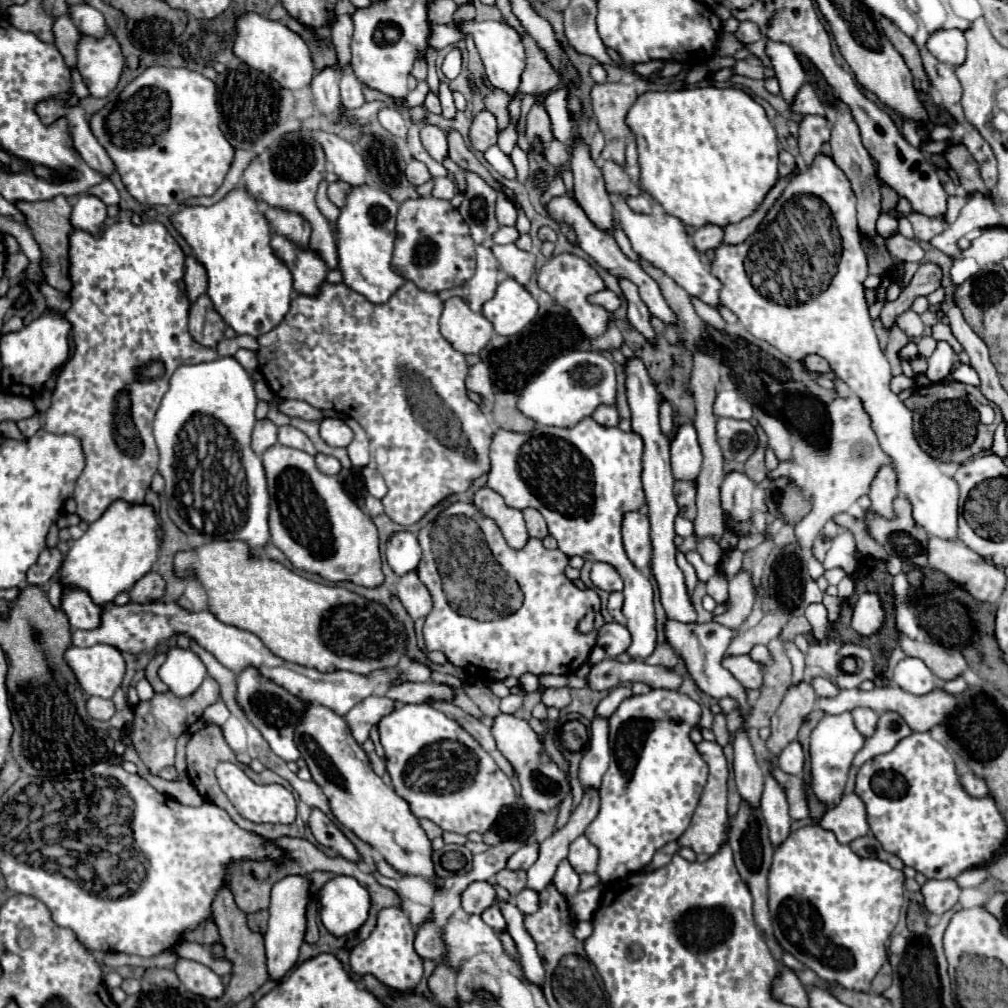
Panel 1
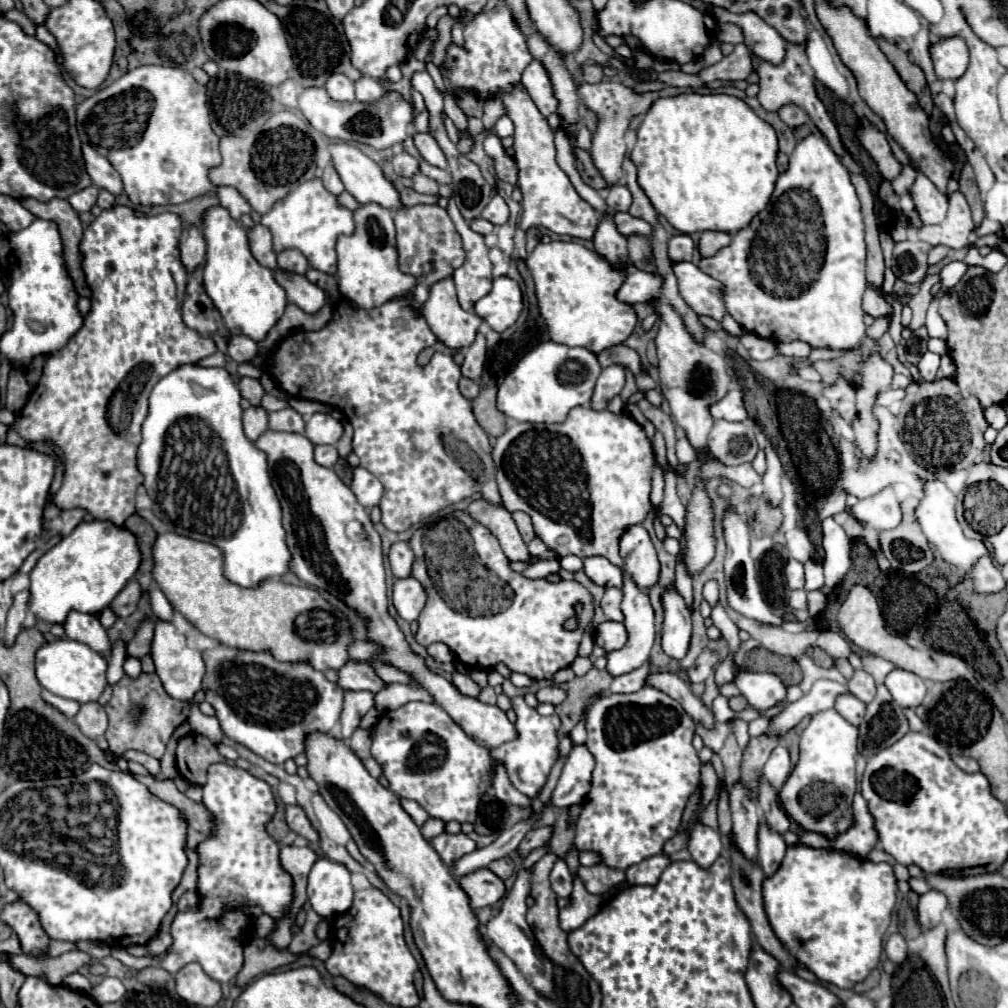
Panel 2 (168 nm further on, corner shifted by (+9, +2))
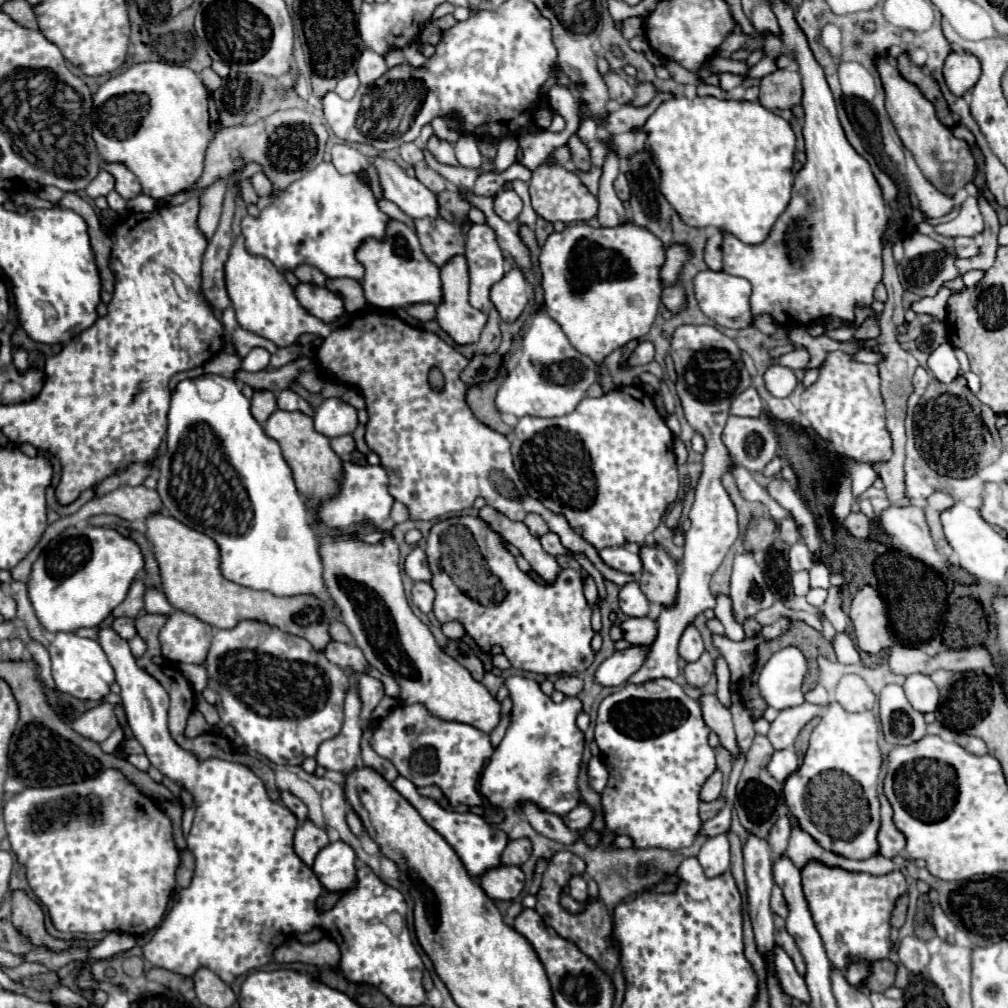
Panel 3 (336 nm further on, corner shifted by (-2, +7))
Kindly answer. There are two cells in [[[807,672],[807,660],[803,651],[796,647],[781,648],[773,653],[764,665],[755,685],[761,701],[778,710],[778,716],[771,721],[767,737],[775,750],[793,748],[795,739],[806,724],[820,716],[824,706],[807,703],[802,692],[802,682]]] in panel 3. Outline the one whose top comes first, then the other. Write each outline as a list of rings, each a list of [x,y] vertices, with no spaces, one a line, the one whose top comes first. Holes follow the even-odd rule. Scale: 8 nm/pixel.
[[[781,648],[760,671],[755,689],[761,701],[778,712],[799,706],[805,700],[802,682],[806,672],[807,660],[800,648]]]
[[[804,700],[804,703],[801,703],[799,706],[787,707],[787,709],[780,710],[776,719],[771,721],[767,733],[769,744],[772,744],[775,750],[793,748],[795,739],[798,738],[801,729],[803,729],[809,721],[816,718],[816,716],[820,716],[823,708],[823,705],[807,703],[807,701]]]

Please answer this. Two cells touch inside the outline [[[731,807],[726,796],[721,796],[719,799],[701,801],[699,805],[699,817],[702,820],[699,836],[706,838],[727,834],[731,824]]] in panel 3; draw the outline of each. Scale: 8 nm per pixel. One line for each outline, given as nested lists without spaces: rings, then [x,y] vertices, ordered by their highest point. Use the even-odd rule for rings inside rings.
[[[721,796],[719,799],[715,800],[701,801],[699,805],[700,820],[704,822],[708,821],[708,819],[712,819],[721,809],[724,809],[727,802],[726,796]]]
[[[728,801],[724,809],[721,809],[716,816],[712,819],[708,819],[708,821],[702,822],[699,836],[711,838],[716,835],[721,835],[721,833],[727,834],[728,830],[731,829],[731,807],[732,803]]]

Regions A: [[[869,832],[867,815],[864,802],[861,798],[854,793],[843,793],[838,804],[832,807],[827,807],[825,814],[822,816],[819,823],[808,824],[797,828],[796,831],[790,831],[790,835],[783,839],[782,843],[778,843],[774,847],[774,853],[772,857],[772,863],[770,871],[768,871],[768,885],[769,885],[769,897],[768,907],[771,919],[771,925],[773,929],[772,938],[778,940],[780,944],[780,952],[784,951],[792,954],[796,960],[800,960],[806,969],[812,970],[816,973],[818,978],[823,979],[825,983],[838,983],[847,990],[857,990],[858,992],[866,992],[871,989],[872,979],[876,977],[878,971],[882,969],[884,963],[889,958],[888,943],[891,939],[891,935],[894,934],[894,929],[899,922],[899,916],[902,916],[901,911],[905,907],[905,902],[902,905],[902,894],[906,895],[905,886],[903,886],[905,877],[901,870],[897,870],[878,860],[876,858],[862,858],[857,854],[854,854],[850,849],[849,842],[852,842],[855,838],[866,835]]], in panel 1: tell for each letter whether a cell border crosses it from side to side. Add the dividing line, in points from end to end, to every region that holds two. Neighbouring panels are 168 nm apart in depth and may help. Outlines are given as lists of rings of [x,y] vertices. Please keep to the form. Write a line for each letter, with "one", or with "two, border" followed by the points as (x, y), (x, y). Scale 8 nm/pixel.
A: two, border (818, 823), (828, 829), (842, 843), (848, 844)

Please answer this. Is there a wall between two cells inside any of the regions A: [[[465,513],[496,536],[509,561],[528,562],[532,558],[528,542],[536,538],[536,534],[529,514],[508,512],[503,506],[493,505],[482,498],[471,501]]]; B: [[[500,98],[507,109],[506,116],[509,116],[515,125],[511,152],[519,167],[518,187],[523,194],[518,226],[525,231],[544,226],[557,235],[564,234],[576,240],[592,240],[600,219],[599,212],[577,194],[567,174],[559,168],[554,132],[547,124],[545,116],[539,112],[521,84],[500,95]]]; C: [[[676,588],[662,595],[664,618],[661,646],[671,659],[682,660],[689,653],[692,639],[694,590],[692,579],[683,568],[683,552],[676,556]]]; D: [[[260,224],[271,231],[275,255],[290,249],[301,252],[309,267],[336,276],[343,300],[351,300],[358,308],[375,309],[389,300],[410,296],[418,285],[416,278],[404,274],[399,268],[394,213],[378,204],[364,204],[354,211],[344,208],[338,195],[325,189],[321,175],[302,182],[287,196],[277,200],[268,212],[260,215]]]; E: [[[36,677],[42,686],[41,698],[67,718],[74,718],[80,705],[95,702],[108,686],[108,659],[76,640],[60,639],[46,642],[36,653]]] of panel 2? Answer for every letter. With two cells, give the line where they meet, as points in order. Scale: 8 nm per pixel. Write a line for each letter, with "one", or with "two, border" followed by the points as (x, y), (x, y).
A: two, border (512, 513), (511, 516), (517, 531), (527, 543)
B: one
C: two, border (676, 588), (676, 591), (691, 613)
D: two, border (354, 211), (354, 230), (351, 234), (340, 234), (335, 242), (336, 275)
E: two, border (42, 689), (68, 699), (73, 699), (79, 705)

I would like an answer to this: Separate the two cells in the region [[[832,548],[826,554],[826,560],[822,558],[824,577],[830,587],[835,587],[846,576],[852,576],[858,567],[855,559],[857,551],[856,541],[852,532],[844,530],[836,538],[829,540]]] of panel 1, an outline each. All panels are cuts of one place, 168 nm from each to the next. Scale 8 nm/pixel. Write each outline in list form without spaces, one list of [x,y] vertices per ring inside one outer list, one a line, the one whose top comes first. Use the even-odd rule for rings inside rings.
[[[844,530],[836,538],[829,540],[829,544],[832,544],[832,548],[828,550],[826,560],[821,560],[824,570],[843,568],[844,571],[854,574],[859,562],[855,559],[857,546],[852,532]]]
[[[834,568],[834,569],[826,570],[823,576],[828,581],[830,587],[835,587],[846,576],[852,576],[852,575],[853,574],[844,571],[843,568]]]

